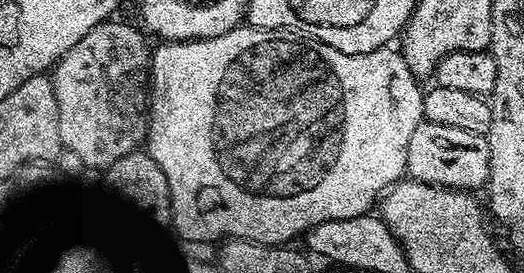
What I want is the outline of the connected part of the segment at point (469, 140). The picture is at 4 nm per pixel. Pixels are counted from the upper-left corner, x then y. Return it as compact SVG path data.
M422 122L417 125L415 134L411 134L411 142L407 142L405 170L408 179L418 184L427 184L438 190L476 193L476 188L484 189L489 183L491 158L488 139L467 134L467 130L455 130L455 126Z

